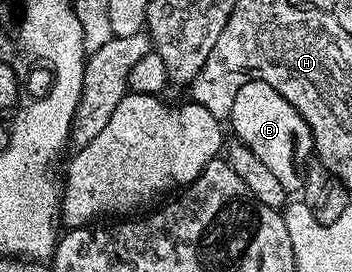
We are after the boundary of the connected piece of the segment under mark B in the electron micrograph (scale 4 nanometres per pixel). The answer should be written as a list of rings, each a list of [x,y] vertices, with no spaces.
[[[259,79],[240,85],[236,101],[232,101],[228,127],[235,131],[237,142],[243,143],[260,162],[267,167],[287,193],[302,190],[306,178],[306,168],[315,154],[314,135],[310,126],[304,121],[301,110],[285,95],[276,93],[272,85]]]

